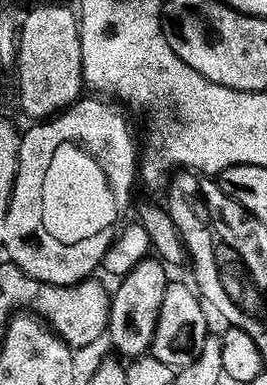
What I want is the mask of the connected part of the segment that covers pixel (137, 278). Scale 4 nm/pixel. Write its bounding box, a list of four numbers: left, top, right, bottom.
[108,257,168,361]

